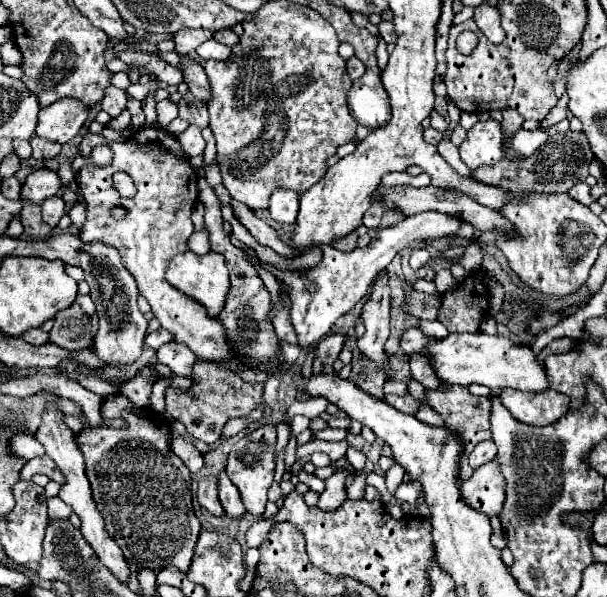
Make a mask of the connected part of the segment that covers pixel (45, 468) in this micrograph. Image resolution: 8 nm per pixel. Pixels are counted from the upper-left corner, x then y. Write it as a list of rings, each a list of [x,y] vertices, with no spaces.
[[[47,453],[41,455],[41,457],[31,459],[31,461],[21,469],[19,479],[21,479],[21,481],[29,481],[35,473],[43,473],[43,475],[47,475],[49,479],[57,481],[59,485],[63,483],[63,473],[59,471],[59,467],[55,467],[55,461],[53,461]]]

